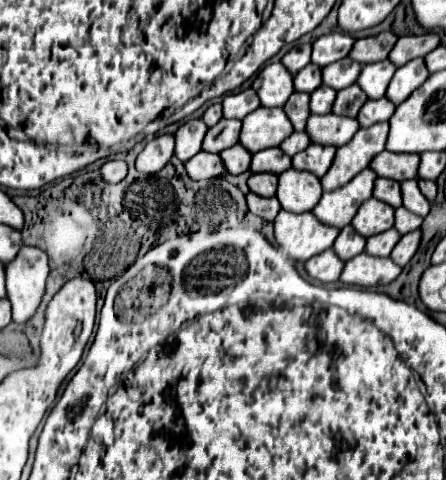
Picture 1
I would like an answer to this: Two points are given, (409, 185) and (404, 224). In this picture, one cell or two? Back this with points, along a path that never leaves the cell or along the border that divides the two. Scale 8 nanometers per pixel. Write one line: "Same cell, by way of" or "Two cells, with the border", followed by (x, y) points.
Two cells, with the border (403, 207), (408, 208), (410, 212), (418, 214), (418, 216), (424, 218)

